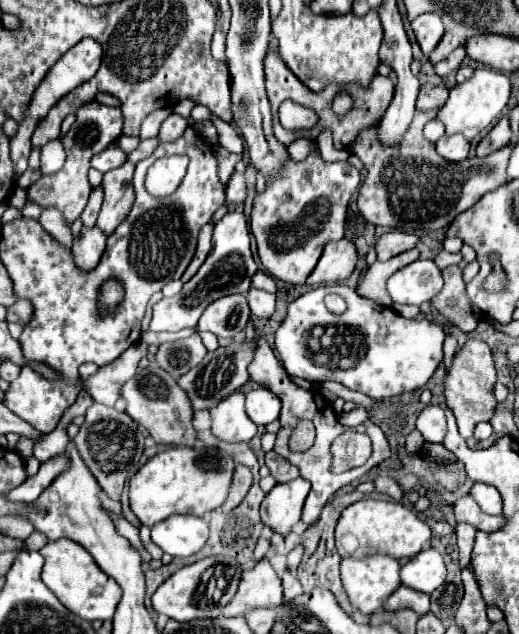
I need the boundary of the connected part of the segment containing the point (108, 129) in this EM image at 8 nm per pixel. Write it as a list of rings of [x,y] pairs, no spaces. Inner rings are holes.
[[[99,102],[83,104],[77,110],[77,124],[73,124],[73,128],[63,136],[63,146],[65,146],[65,152],[67,152],[65,166],[59,172],[47,176],[47,182],[39,180],[39,182],[31,184],[31,187],[27,189],[27,200],[35,200],[43,208],[45,206],[59,208],[63,212],[65,220],[69,224],[73,224],[73,220],[81,216],[81,212],[83,212],[83,208],[89,200],[89,194],[91,194],[91,184],[87,180],[87,172],[91,168],[89,160],[95,154],[99,154],[101,150],[105,150],[111,142],[115,142],[121,136],[121,130],[123,130],[121,108],[105,106],[105,104],[99,104]]]

